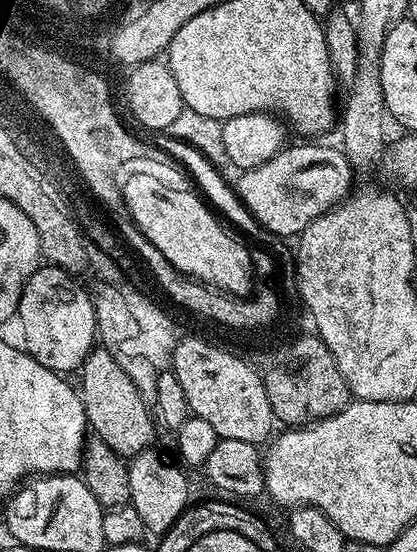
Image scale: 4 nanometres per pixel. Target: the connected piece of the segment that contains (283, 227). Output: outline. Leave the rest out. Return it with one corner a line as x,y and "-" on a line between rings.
325,142
297,143
301,144
290,143
263,166
242,171
241,181
235,184
237,195
269,234
296,237
315,218
333,211
354,187
354,165
340,147
328,148
321,144

